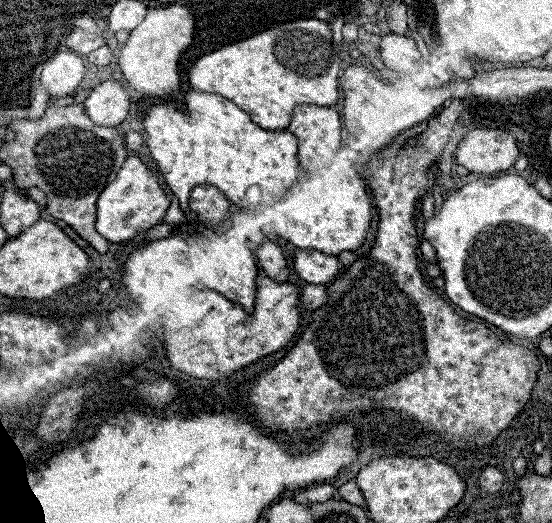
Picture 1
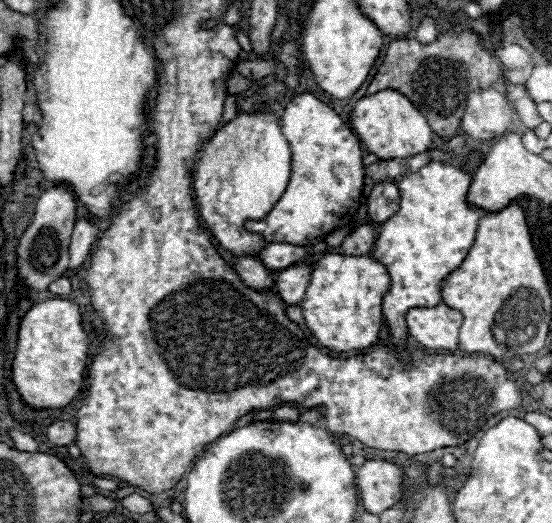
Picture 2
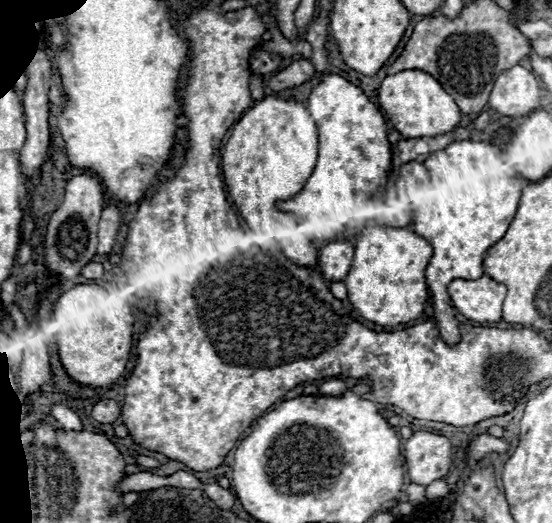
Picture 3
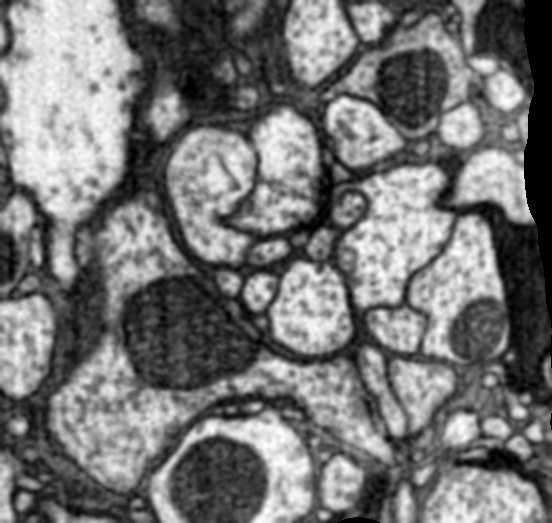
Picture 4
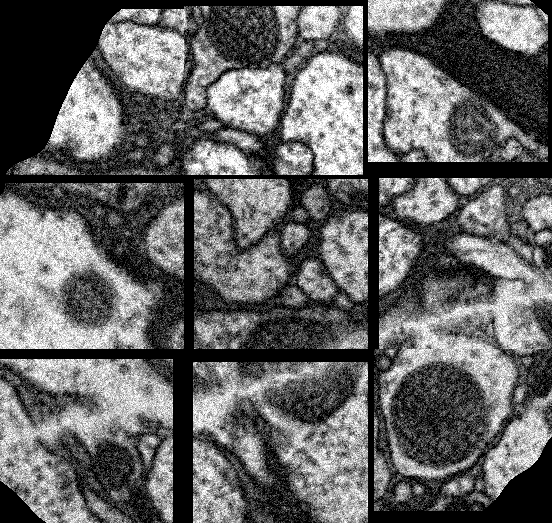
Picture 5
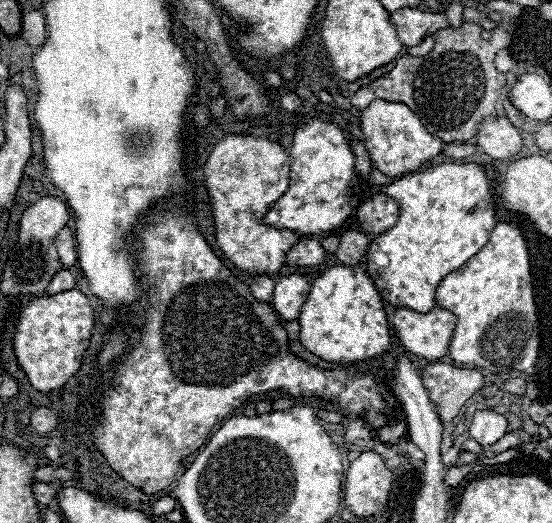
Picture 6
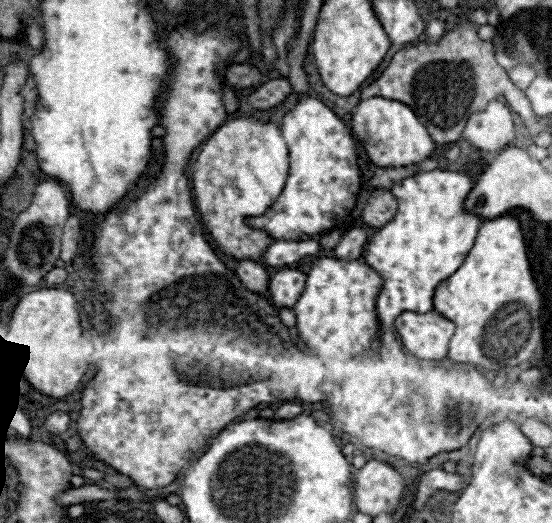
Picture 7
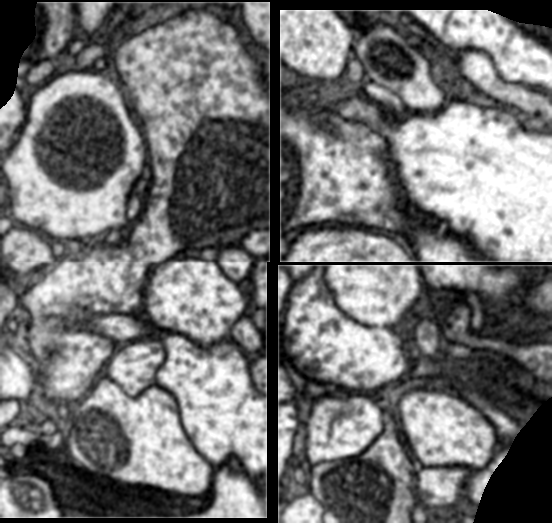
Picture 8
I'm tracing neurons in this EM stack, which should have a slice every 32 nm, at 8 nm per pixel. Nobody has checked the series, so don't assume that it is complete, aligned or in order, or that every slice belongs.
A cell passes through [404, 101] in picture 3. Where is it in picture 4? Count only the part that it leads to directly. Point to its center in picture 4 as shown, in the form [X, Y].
[362, 135]

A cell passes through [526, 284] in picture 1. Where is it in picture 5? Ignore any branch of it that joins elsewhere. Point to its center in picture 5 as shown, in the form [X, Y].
[446, 394]

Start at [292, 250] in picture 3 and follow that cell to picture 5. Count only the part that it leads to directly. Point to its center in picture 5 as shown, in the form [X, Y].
[292, 296]

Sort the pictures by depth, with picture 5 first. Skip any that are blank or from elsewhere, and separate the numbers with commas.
5, 6, 1, 4, 8, 7, 3, 2

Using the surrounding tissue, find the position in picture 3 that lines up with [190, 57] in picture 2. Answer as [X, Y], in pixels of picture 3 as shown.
[216, 38]

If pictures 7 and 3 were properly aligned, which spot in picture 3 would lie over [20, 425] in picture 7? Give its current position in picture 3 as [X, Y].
[67, 417]

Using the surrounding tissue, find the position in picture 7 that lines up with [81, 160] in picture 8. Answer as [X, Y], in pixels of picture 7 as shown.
[268, 477]

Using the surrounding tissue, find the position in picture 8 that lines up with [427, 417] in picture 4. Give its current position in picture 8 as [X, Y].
[45, 353]

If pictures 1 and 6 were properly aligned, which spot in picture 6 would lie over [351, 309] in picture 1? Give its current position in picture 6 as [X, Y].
[242, 320]

